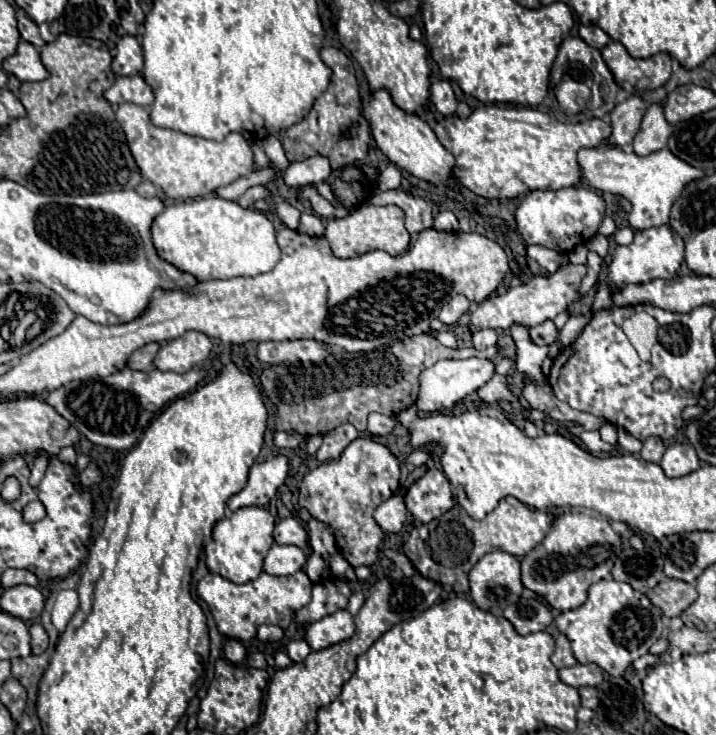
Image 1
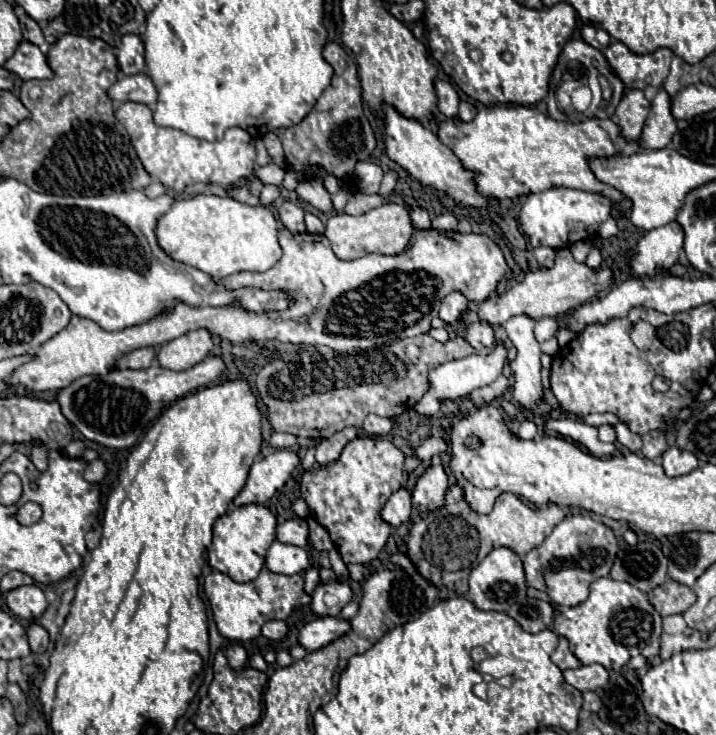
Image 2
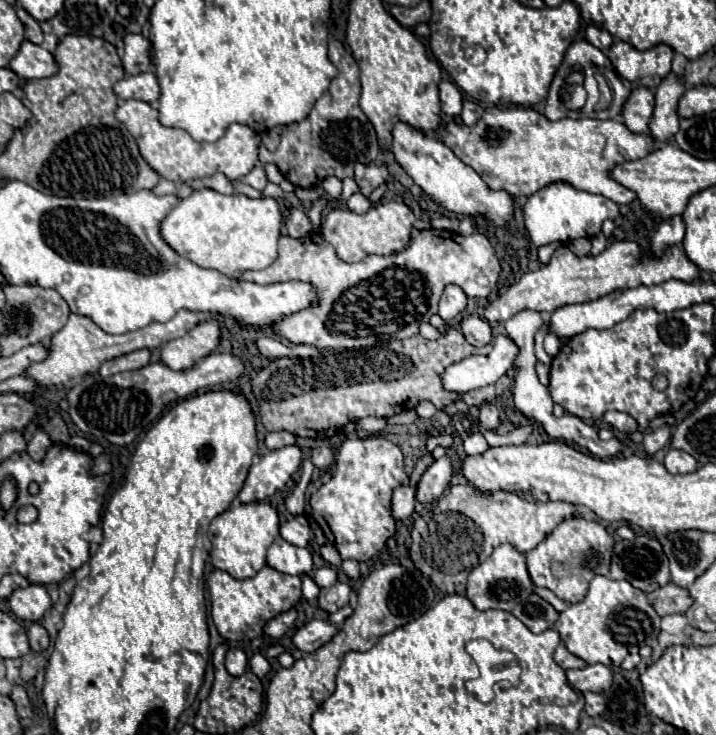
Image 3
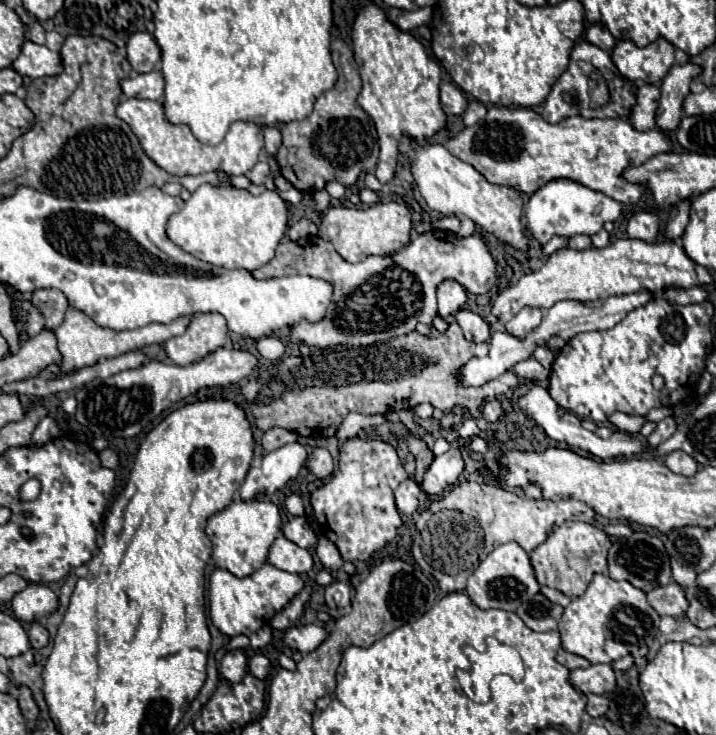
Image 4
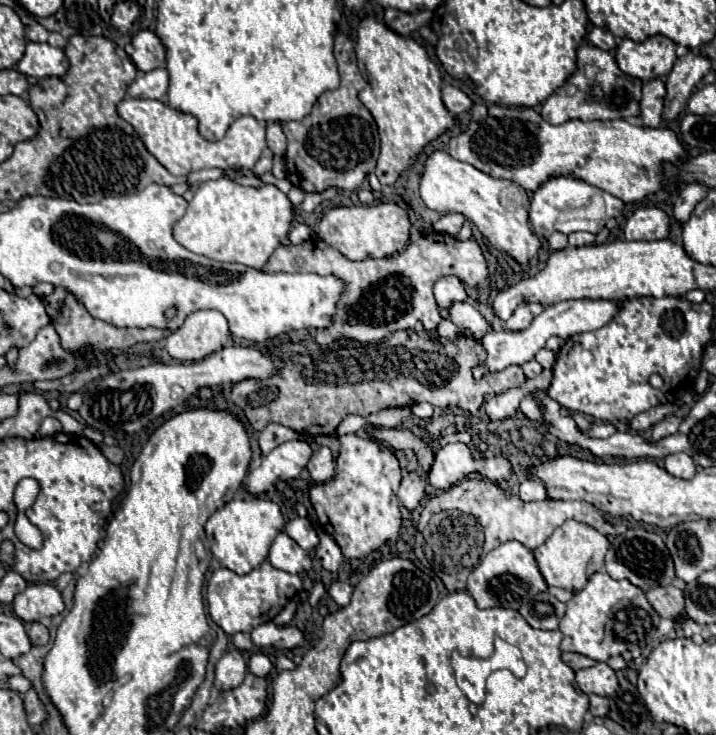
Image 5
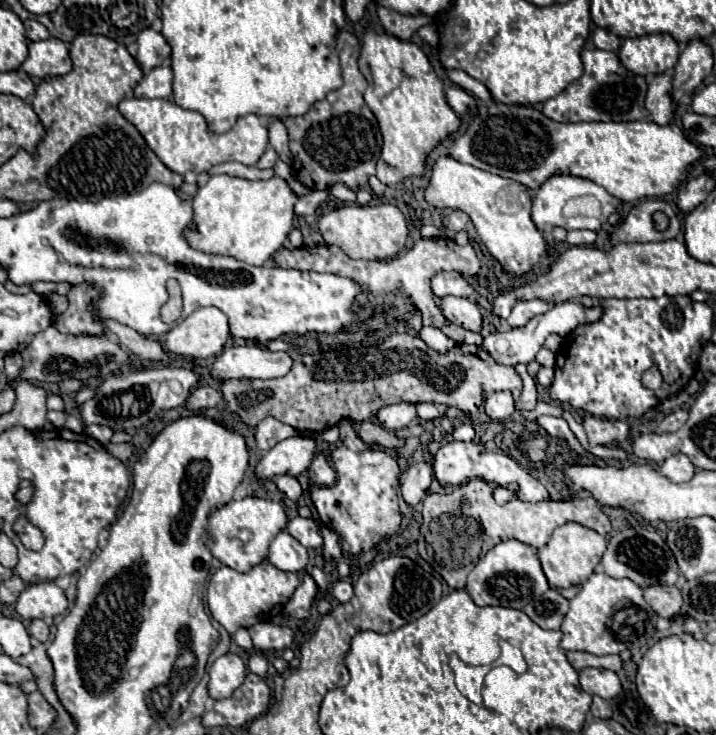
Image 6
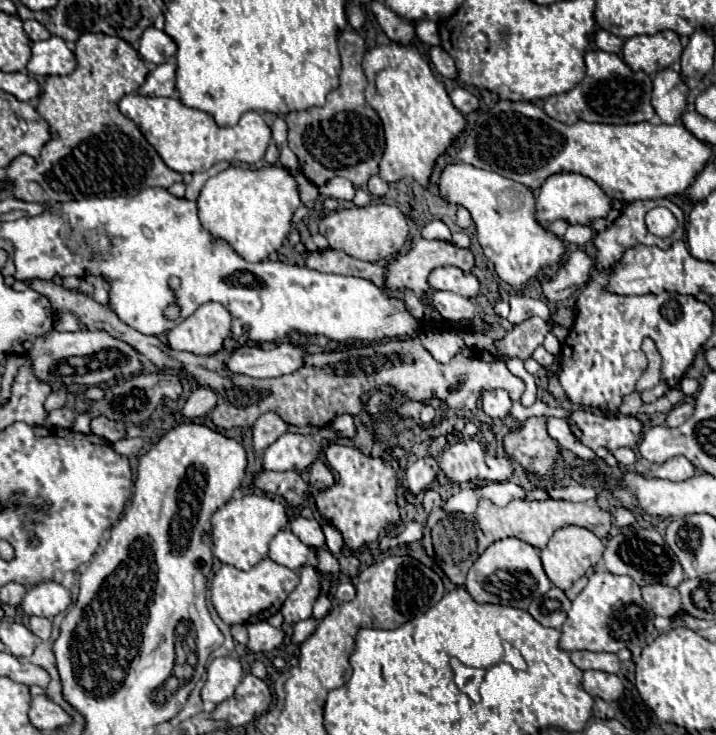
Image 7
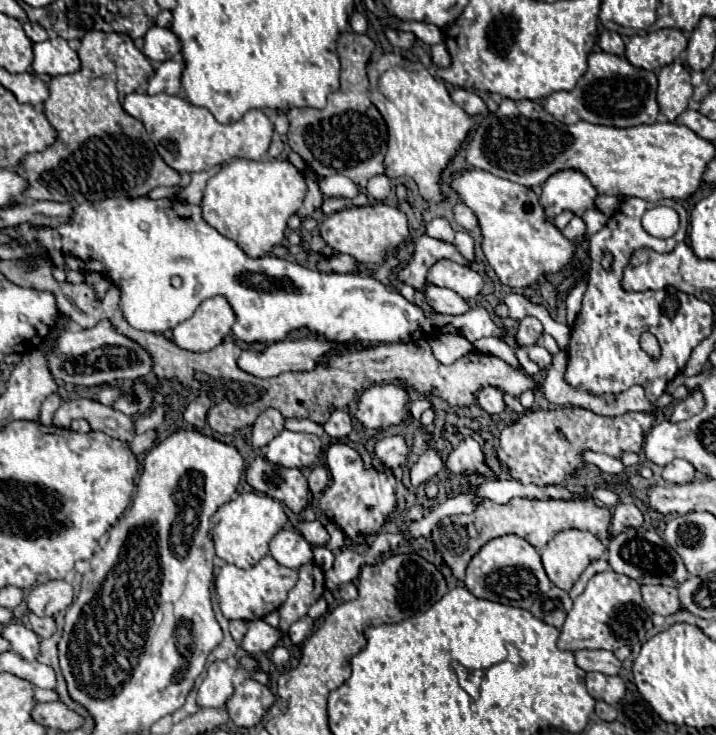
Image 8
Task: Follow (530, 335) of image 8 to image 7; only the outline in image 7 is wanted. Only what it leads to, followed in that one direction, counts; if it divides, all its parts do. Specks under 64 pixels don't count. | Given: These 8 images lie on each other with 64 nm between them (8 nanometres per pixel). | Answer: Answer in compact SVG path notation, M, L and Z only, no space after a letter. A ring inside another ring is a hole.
M528 318L516 324L512 332L502 340L496 340L490 353L502 360L508 360L512 356L526 360L532 356L534 348L538 348L544 342L546 332L548 332L548 324L542 318Z

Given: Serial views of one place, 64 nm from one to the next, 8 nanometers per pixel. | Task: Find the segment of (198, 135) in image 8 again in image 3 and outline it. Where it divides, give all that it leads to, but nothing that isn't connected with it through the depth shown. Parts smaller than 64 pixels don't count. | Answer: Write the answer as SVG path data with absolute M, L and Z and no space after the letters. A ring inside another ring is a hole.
M124 100L116 110L116 118L124 122L128 132L134 136L146 162L162 178L168 178L176 184L188 182L192 178L202 178L214 172L222 172L230 180L242 180L258 162L260 134L244 124L232 124L218 142L204 144L204 142L196 142L188 132L180 128L162 126L158 120L158 110L142 100Z

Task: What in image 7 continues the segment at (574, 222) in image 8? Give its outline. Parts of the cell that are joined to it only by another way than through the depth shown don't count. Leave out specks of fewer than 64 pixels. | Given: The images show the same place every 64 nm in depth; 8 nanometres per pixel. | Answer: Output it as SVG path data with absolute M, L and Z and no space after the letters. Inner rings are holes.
M570 224L564 234L564 240L570 244L576 244L576 246L584 246L592 238L594 238L594 230L590 226L582 226L582 224Z

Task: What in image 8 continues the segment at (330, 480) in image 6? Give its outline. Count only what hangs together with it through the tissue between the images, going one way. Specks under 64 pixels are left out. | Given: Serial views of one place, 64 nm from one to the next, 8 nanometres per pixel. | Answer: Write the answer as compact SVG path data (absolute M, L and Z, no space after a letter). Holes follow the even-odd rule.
M314 466L308 476L308 484L310 484L310 492L314 496L322 494L324 488L328 486L328 470L324 466Z

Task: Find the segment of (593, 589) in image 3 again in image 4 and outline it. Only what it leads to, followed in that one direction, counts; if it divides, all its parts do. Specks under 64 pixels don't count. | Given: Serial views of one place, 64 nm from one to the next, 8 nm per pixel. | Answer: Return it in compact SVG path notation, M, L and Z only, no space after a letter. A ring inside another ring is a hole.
M596 574L582 596L572 598L566 606L558 632L562 634L562 648L578 654L592 664L614 662L628 654L628 646L638 644L644 634L656 634L660 616L646 602L646 594L634 588L630 582L616 582L606 574Z

